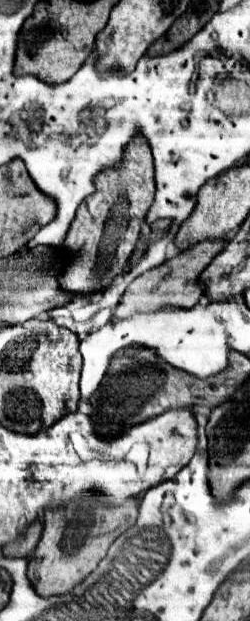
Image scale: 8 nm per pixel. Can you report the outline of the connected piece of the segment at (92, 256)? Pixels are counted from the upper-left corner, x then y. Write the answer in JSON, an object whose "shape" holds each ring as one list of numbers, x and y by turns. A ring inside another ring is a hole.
{"shape":[[142,134,134,136,124,150,122,162,96,174,94,186,96,192,80,204,76,220,70,226,66,248,72,258,60,278,62,288,82,294,108,288,112,280,126,270,128,258,136,248,140,226,154,198,152,150,146,144,146,138,142,138]]}

